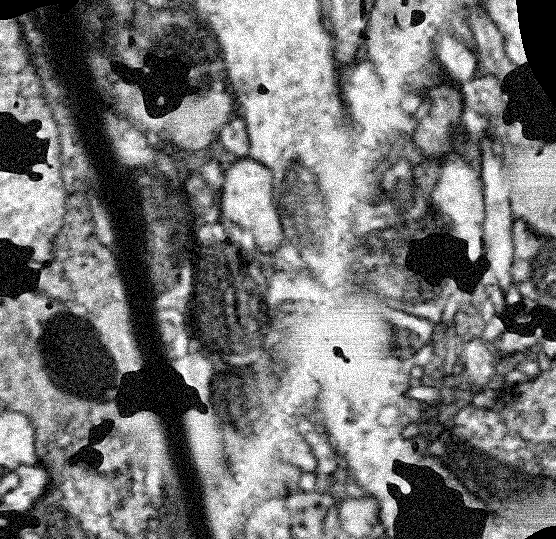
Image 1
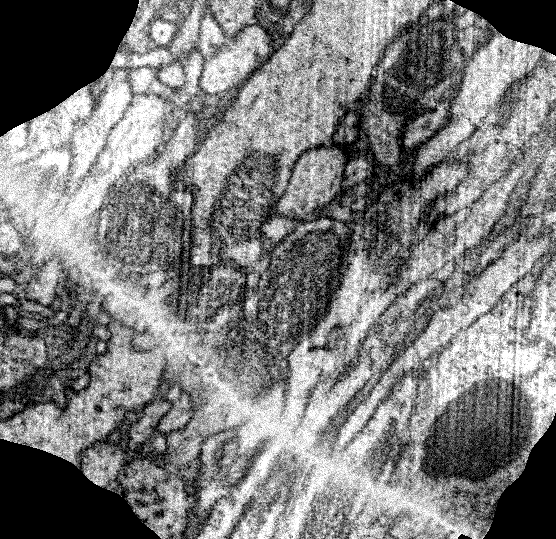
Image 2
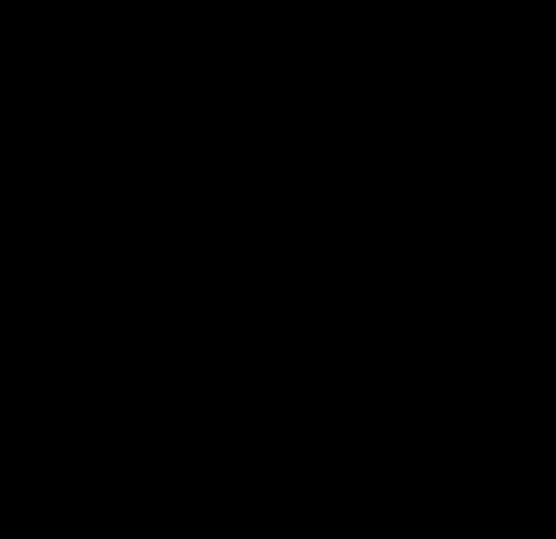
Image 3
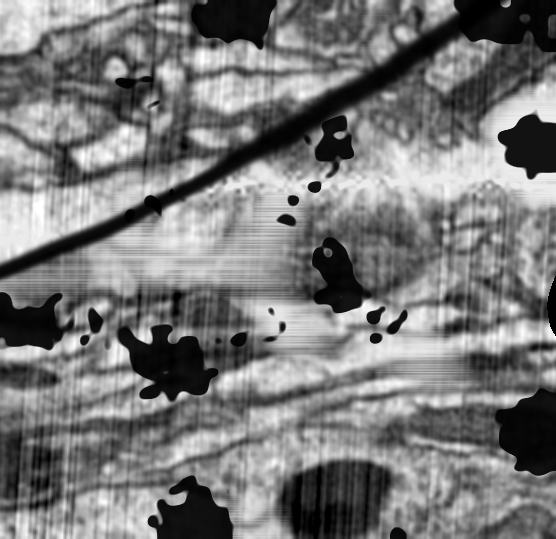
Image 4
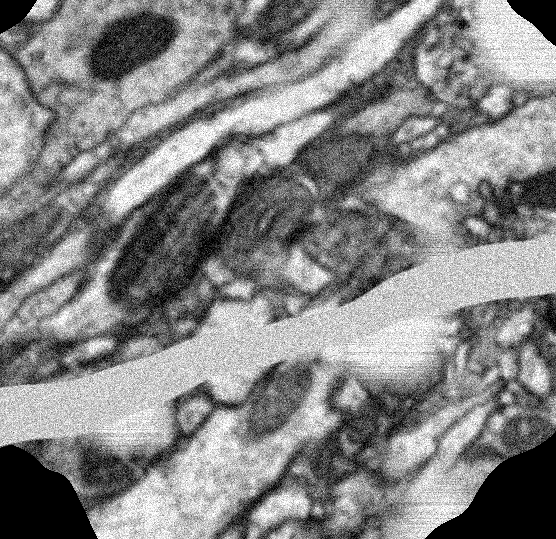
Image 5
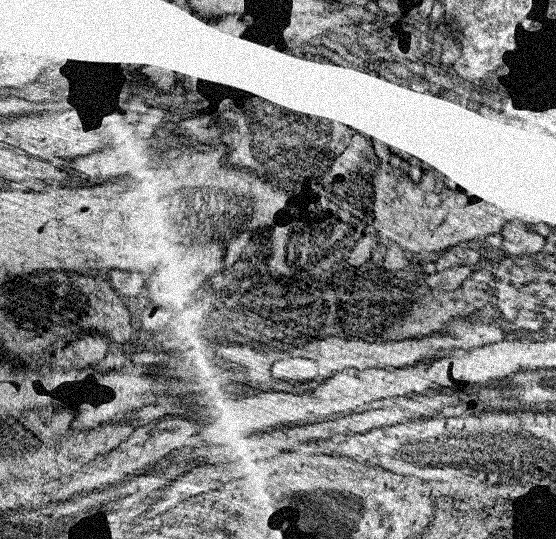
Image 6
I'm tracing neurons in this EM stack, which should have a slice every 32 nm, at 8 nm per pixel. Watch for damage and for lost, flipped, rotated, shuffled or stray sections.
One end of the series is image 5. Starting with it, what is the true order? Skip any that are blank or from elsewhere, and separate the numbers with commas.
5, 1, 6, 4, 2

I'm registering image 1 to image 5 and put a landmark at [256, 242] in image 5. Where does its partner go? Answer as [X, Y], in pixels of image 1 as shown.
[231, 280]

